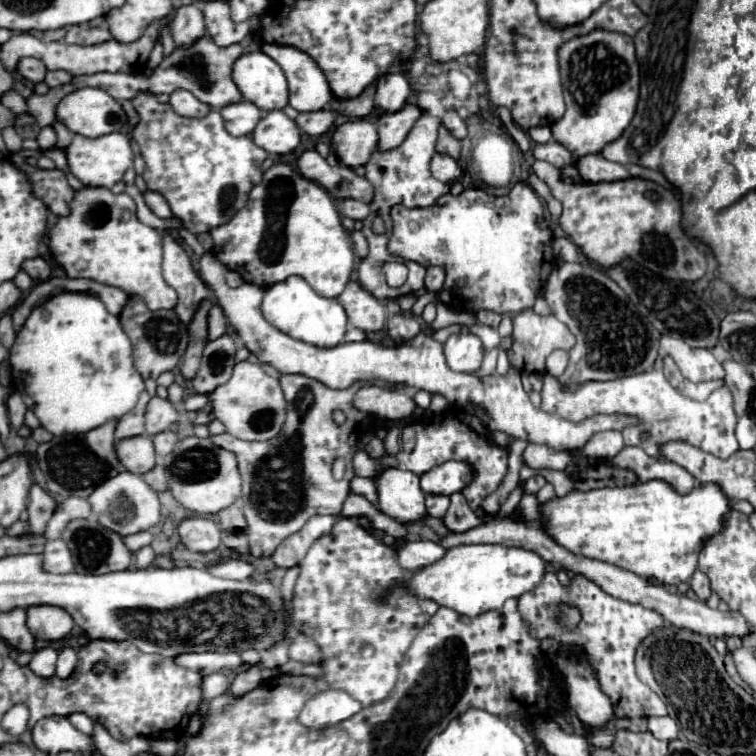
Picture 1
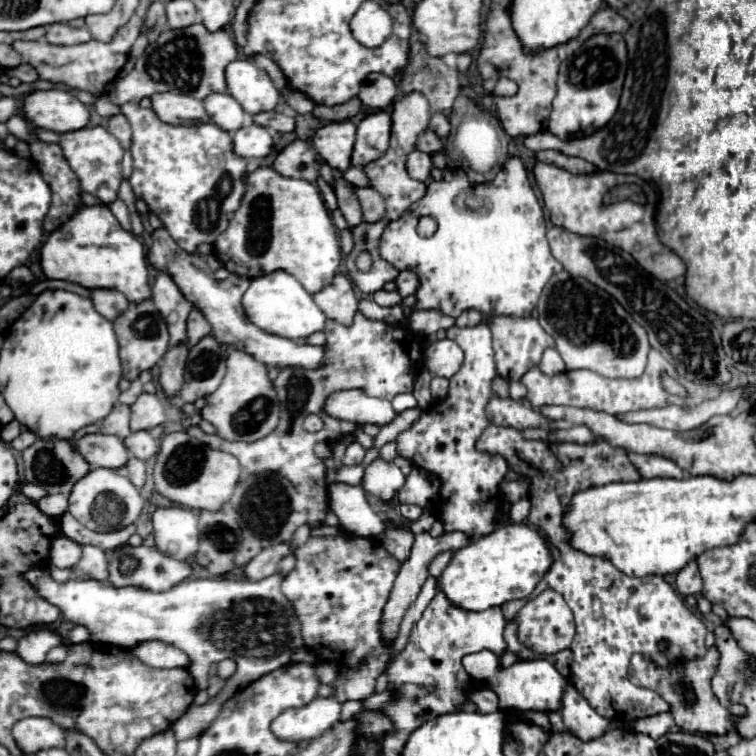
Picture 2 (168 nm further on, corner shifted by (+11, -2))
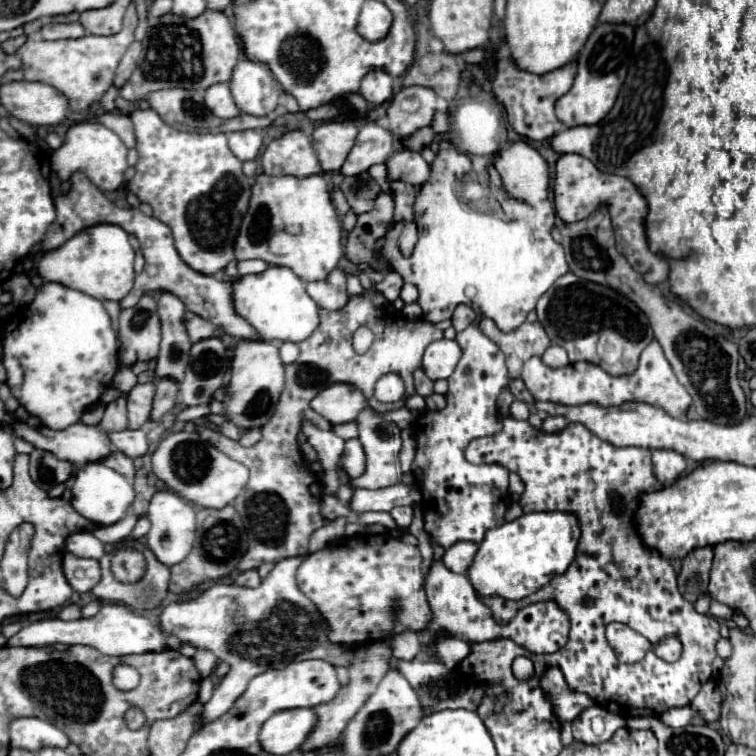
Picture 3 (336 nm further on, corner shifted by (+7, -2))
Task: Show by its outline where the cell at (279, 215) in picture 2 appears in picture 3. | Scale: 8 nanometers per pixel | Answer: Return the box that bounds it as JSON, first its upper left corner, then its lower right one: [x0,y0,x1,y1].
[234,175,342,281]

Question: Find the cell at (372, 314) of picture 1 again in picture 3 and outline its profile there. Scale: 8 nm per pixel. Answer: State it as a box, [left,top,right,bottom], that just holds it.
[306,269,348,311]

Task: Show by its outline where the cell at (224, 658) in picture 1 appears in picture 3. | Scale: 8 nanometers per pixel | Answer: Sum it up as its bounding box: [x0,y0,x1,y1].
[8,605,168,655]

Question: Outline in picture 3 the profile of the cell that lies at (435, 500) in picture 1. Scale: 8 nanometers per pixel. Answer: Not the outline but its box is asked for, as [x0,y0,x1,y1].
[390,507,414,529]

